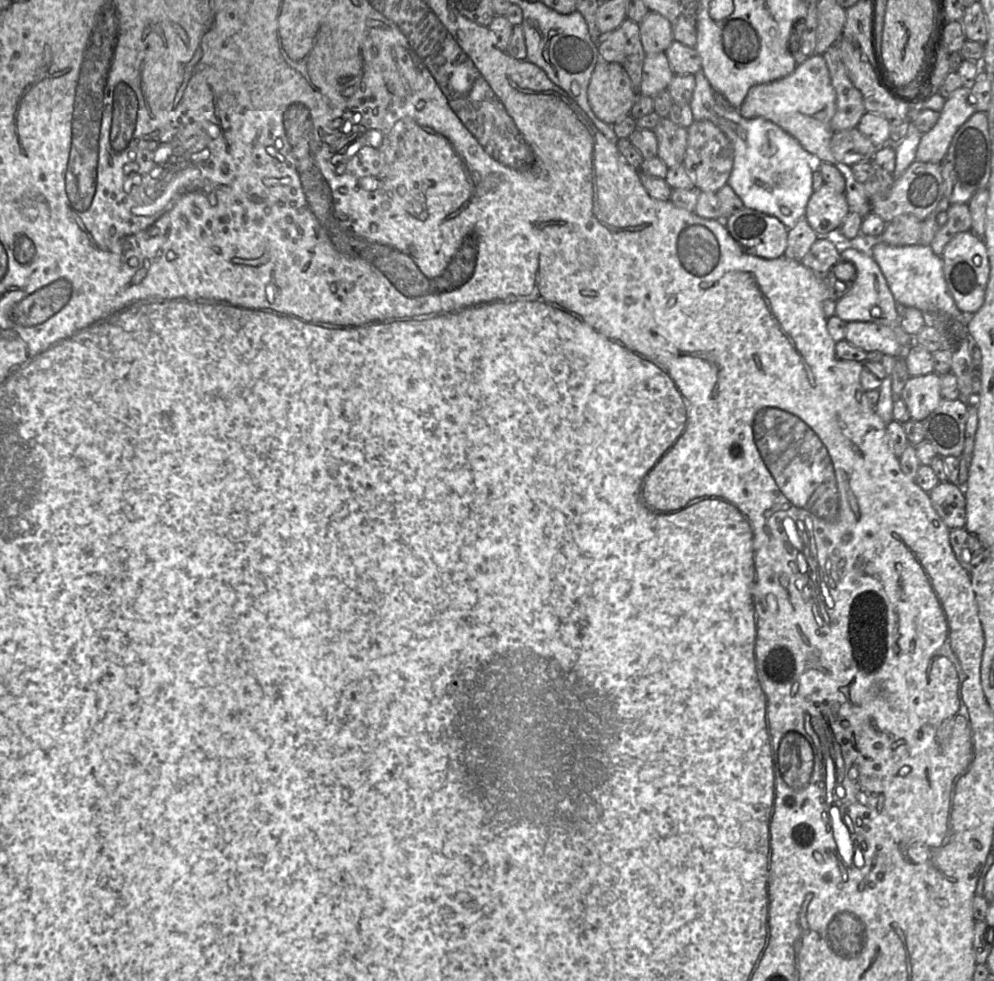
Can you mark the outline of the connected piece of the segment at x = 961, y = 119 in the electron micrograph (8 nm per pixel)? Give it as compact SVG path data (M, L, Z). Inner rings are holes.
M962 86L945 100L936 124L921 136L915 160L940 163L959 127L976 111L970 103L970 89Z

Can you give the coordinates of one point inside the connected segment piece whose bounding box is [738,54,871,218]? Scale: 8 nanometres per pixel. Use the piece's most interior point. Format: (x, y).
(803, 103)

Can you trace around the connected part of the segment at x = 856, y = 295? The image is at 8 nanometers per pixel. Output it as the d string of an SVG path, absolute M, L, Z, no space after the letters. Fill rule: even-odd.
M841 246L839 254L844 260L853 262L855 278L852 281L852 285L848 285L847 289L849 290L836 301L835 315L846 323L862 321L888 326L895 333L901 347L907 350L914 343L914 337L903 330L899 315L899 306L872 255L856 250L851 246Z

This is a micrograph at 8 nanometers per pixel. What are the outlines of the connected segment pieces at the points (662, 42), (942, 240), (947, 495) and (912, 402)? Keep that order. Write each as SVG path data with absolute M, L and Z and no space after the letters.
M649 11L639 23L640 40L646 54L665 52L674 41L672 27L663 15Z
M951 204L946 223L938 230L929 244L932 251L941 256L946 244L959 232L971 231L971 215L968 204Z
M950 481L939 482L930 492L931 504L944 524L951 530L966 525L964 488Z
M935 372L910 376L907 380L900 399L902 399L910 414L910 419L924 420L942 401L941 376Z

